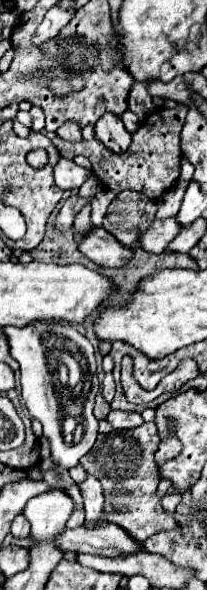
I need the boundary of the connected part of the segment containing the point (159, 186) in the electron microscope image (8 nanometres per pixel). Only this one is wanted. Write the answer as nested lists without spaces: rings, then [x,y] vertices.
[[[178,104],[176,108],[158,108],[146,120],[140,124],[140,128],[132,134],[132,144],[126,152],[112,152],[106,148],[100,140],[80,140],[80,142],[68,142],[60,136],[54,136],[54,146],[58,152],[66,158],[74,158],[76,154],[84,154],[92,162],[92,174],[102,182],[106,190],[112,190],[114,194],[130,188],[140,190],[148,198],[156,200],[160,198],[176,180],[180,172],[180,130],[184,126],[188,114],[186,104]]]

